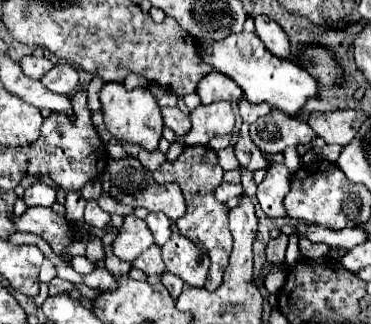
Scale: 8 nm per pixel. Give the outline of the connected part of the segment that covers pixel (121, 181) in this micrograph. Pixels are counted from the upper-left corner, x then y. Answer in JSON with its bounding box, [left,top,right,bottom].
[107,157,185,221]

